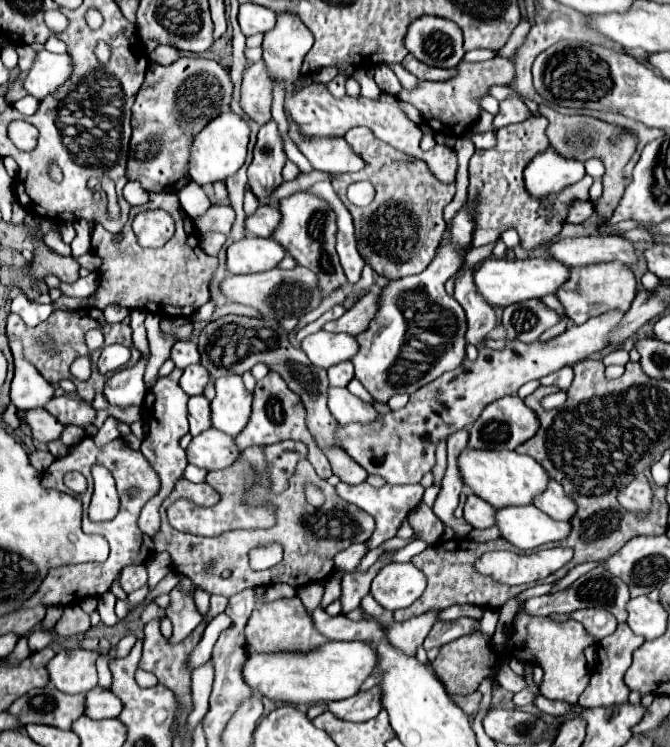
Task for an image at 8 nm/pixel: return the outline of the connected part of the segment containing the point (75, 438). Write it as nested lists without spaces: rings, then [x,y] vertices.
[[[66,426],[66,430],[62,432],[60,440],[64,444],[68,444],[68,446],[76,446],[76,442],[80,442],[84,436],[86,436],[84,428],[80,428],[80,426]]]

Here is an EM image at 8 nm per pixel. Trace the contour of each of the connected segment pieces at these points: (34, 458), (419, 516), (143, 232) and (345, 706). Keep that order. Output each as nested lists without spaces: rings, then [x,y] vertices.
[[[36,450],[29,454],[29,460],[32,466],[34,466],[38,472],[42,473],[48,469],[55,458],[49,451]]]
[[[420,502],[410,514],[408,514],[408,520],[414,528],[414,534],[422,540],[426,540],[428,544],[434,544],[442,532],[444,532],[444,524],[436,518],[436,514],[424,506],[424,502]]]
[[[161,209],[142,211],[134,218],[134,232],[140,246],[160,248],[174,236],[174,220]]]
[[[380,686],[358,692],[356,696],[346,698],[346,700],[330,702],[328,710],[340,720],[350,720],[350,722],[370,720],[382,710],[382,706],[380,706]]]

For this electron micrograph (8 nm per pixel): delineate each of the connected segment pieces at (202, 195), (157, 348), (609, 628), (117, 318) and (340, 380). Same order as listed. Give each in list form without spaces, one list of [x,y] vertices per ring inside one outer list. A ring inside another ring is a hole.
[[[188,182],[180,192],[178,192],[178,200],[180,200],[180,206],[184,208],[184,212],[196,220],[200,218],[210,206],[210,196],[206,194],[206,190],[202,186],[198,186],[196,182]]]
[[[149,312],[145,319],[145,328],[149,341],[150,362],[146,366],[144,382],[154,384],[158,378],[158,368],[164,364],[164,360],[170,356],[170,346],[174,344],[174,336],[164,336],[159,329],[159,314]]]
[[[586,608],[572,614],[551,614],[549,617],[556,622],[563,622],[563,616],[570,616],[572,620],[580,620],[580,624],[596,638],[602,640],[604,636],[616,630],[616,618],[604,608]]]
[[[108,306],[108,308],[104,310],[104,318],[106,318],[108,322],[122,322],[128,314],[130,314],[130,312],[128,312],[128,310],[122,310],[122,306]]]
[[[340,362],[340,364],[332,366],[332,368],[328,368],[328,378],[330,378],[330,386],[346,388],[348,382],[354,378],[352,362]]]

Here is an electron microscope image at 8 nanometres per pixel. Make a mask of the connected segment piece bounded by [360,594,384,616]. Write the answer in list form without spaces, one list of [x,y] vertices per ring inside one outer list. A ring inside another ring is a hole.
[[[366,594],[366,596],[362,598],[360,606],[364,608],[364,612],[366,612],[366,614],[372,614],[372,616],[382,616],[382,614],[384,614],[384,610],[376,604],[376,600],[374,600],[370,594]]]

